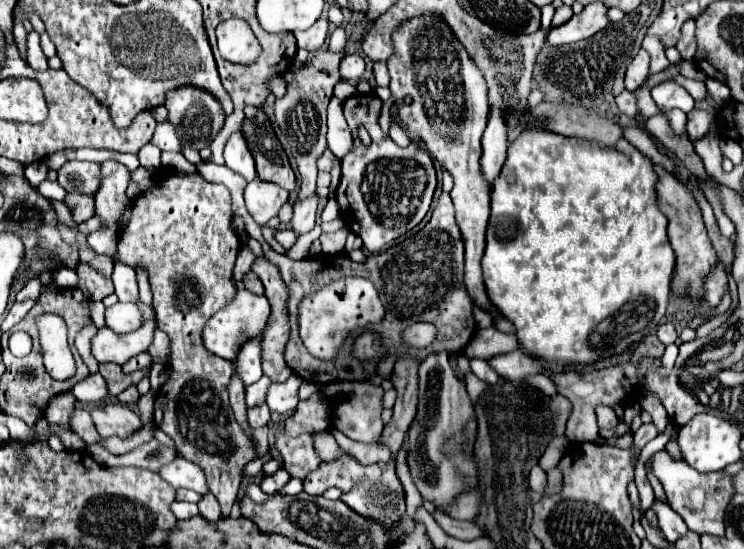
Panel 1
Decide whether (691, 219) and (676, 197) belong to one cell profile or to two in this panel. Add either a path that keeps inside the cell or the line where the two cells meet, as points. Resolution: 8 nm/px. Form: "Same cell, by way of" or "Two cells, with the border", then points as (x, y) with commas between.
Same cell, by way of (681, 210)

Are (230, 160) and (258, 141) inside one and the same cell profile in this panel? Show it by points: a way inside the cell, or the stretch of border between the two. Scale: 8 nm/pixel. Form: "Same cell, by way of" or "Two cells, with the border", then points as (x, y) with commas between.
Two cells, with the border (240, 131), (243, 134), (245, 141), (247, 142), (249, 151), (251, 152), (253, 159), (255, 160), (258, 178)

